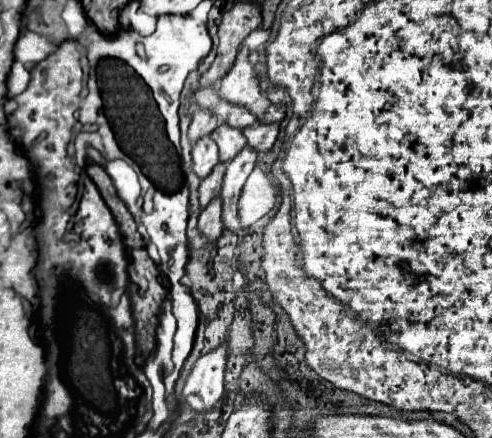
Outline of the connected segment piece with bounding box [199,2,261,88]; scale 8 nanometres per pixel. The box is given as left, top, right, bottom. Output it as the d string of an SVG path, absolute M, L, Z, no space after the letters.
M251 2L235 4L229 12L223 14L223 20L219 24L219 48L217 58L211 64L211 68L201 76L199 84L201 88L217 84L233 66L235 56L239 52L241 42L261 26L261 10Z

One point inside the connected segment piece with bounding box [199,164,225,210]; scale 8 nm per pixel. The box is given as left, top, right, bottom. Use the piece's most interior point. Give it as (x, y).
(209, 189)

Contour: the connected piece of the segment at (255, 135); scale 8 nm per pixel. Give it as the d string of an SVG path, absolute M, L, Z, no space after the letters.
M253 124L243 130L247 146L255 148L257 154L269 152L277 140L277 134L279 134L279 124Z

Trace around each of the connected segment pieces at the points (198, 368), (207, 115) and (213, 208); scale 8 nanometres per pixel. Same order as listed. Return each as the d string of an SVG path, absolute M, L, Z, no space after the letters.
M227 344L201 356L183 388L183 400L197 414L205 414L215 408L223 394L223 374L227 360Z
M197 110L189 126L189 140L191 142L201 140L203 136L209 136L217 126L219 126L219 120L215 114L211 114L209 110Z
M213 200L199 216L199 232L203 232L203 236L207 236L207 240L211 240L211 244L215 244L215 240L219 240L221 232L223 232L223 222L221 222L221 204L219 200Z

